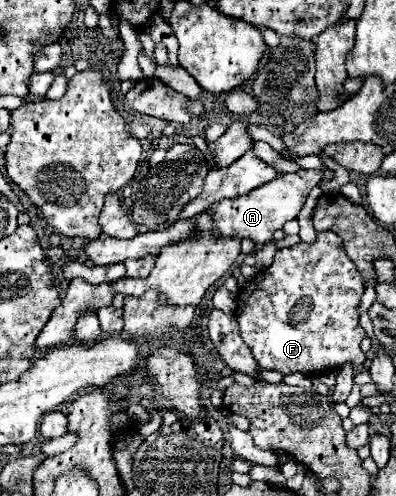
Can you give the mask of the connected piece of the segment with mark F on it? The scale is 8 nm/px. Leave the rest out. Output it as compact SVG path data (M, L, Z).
M326 230L320 232L312 244L298 242L292 248L278 250L272 266L246 282L238 296L238 308L234 316L240 324L240 336L252 348L260 368L278 370L282 374L322 374L326 370L340 368L346 362L358 366L366 360L366 354L360 350L360 342L366 338L366 334L358 324L356 312L362 294L364 282L360 280L360 272L352 260L346 256L344 246L340 244L340 236Z

